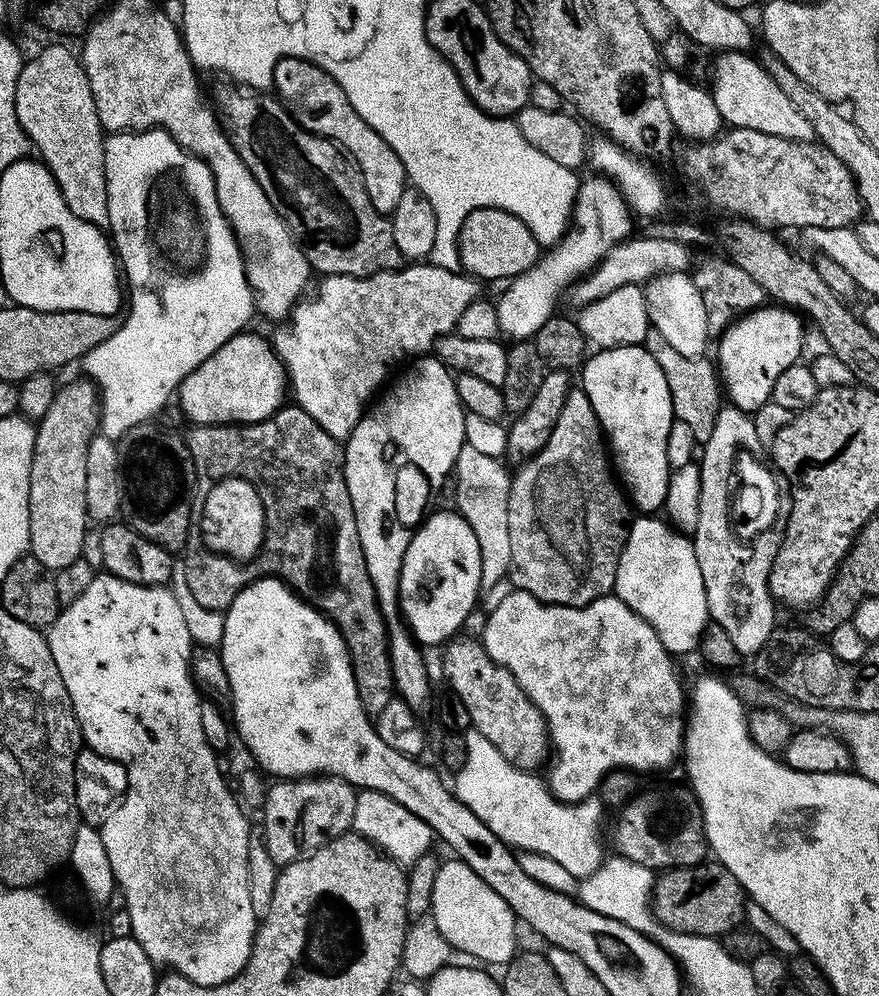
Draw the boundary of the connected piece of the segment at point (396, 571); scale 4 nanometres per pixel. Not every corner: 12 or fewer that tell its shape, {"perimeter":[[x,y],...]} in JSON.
{"perimeter":[[428,354],[343,449],[395,695],[434,691],[401,620],[412,533],[453,475],[466,413]]}

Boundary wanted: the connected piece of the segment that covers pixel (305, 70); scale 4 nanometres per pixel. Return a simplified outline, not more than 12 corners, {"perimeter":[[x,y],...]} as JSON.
{"perimeter":[[314,62],[274,66],[280,103],[334,140],[391,214],[406,190],[396,151]]}

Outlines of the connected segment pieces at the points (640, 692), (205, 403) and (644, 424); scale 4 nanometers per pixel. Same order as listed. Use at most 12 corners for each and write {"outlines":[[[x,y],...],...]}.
{"outlines":[[[514,590],[482,636],[544,715],[546,783],[681,755],[686,688],[626,602]],[[252,330],[180,383],[193,425],[256,424],[285,403],[284,364]],[[638,344],[582,365],[582,391],[640,514],[664,508],[674,419]]]}

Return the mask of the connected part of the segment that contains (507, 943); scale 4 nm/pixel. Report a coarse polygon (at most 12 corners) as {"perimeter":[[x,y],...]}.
{"perimeter":[[463,861],[441,863],[430,911],[481,965],[518,952],[517,916]]}

